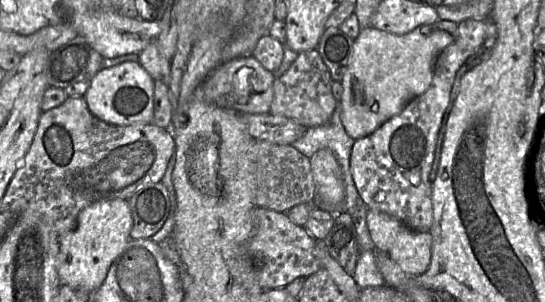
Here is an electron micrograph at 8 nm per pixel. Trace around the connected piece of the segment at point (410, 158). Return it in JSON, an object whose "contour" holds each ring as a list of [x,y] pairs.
{"contour":[[[489,18],[458,23],[458,36],[438,55],[429,88],[373,133],[354,141],[350,171],[356,189],[369,209],[385,213],[419,232],[429,232],[433,222],[429,173],[451,87],[459,68],[483,45]]]}

